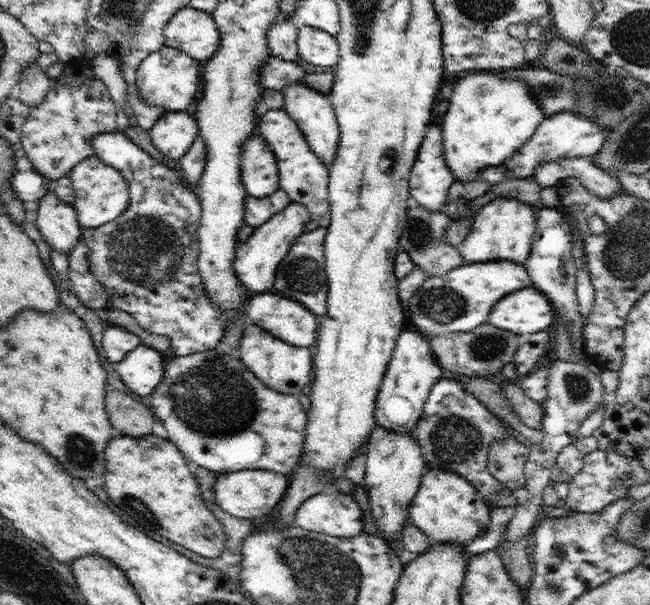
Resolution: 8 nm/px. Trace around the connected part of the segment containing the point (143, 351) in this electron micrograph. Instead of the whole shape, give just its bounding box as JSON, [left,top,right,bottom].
[113,343,167,400]

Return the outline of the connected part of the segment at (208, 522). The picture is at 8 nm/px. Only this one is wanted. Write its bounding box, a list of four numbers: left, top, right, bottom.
[106,434,226,558]

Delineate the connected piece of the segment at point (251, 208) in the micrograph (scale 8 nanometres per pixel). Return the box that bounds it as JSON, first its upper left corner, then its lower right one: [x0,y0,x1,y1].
[244,189,290,229]

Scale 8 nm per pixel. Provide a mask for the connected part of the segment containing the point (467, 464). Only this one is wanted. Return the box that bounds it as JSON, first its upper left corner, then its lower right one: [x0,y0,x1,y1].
[414,377,514,501]

